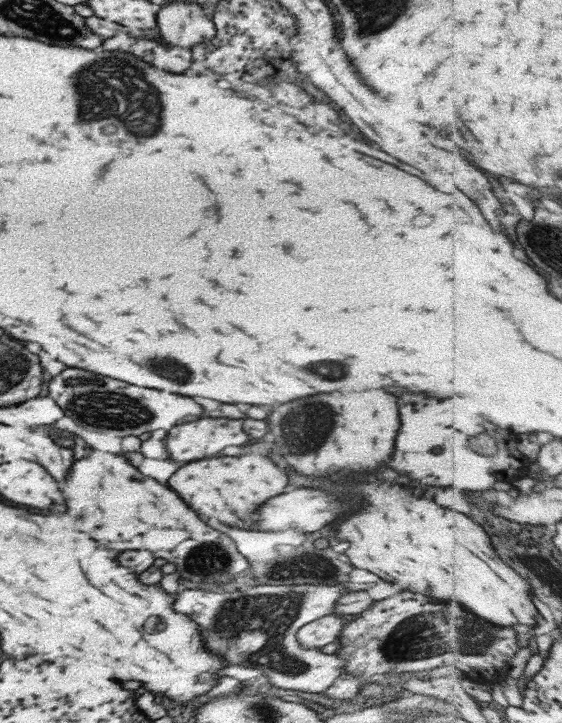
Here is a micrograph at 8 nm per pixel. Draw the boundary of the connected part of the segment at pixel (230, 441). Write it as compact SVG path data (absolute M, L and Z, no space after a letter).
M197 418L189 424L179 424L167 432L165 450L169 460L179 462L181 466L191 460L199 460L205 456L215 456L225 446L239 446L247 442L247 434L241 430L241 420L227 420L227 418Z

